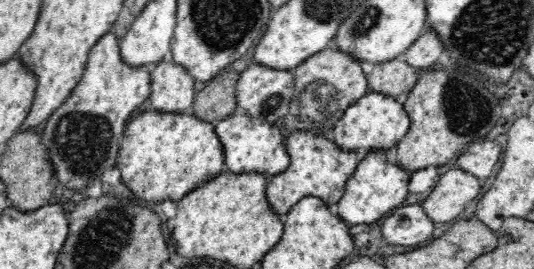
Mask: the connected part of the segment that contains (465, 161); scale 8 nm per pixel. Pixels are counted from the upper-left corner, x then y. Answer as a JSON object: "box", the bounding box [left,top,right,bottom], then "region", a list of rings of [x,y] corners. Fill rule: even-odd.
{"box":[457,141,501,181],"region":[[[475,141],[459,156],[457,165],[462,171],[484,181],[491,175],[499,157],[501,157],[501,147],[495,141],[485,141],[485,143]]]}

